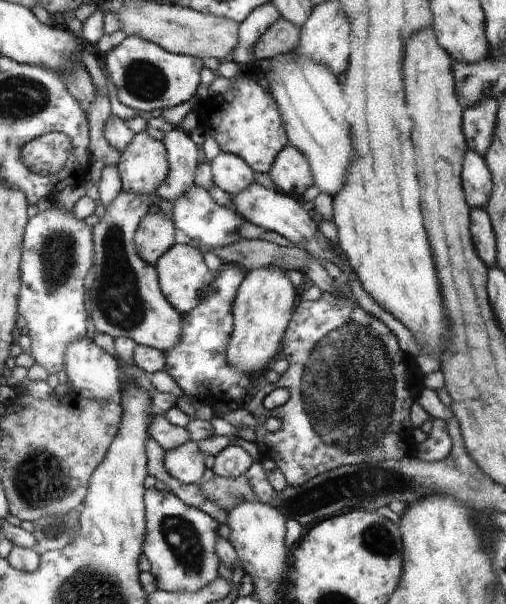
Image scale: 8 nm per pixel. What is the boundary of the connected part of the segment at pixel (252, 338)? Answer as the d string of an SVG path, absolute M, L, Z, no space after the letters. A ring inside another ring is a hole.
M264 267L248 271L239 286L234 304L234 330L226 358L238 371L258 373L278 354L284 332L294 314L296 292L286 271L279 267Z

